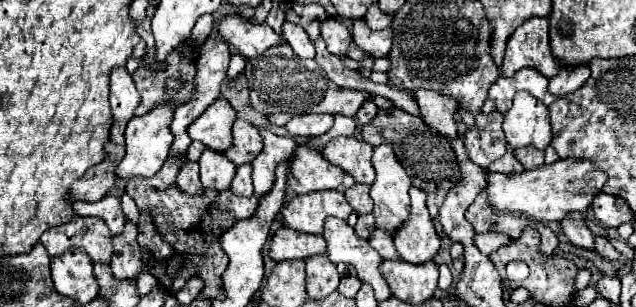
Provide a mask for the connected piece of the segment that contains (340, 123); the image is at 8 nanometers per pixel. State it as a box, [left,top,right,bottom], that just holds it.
[314,116,356,150]

